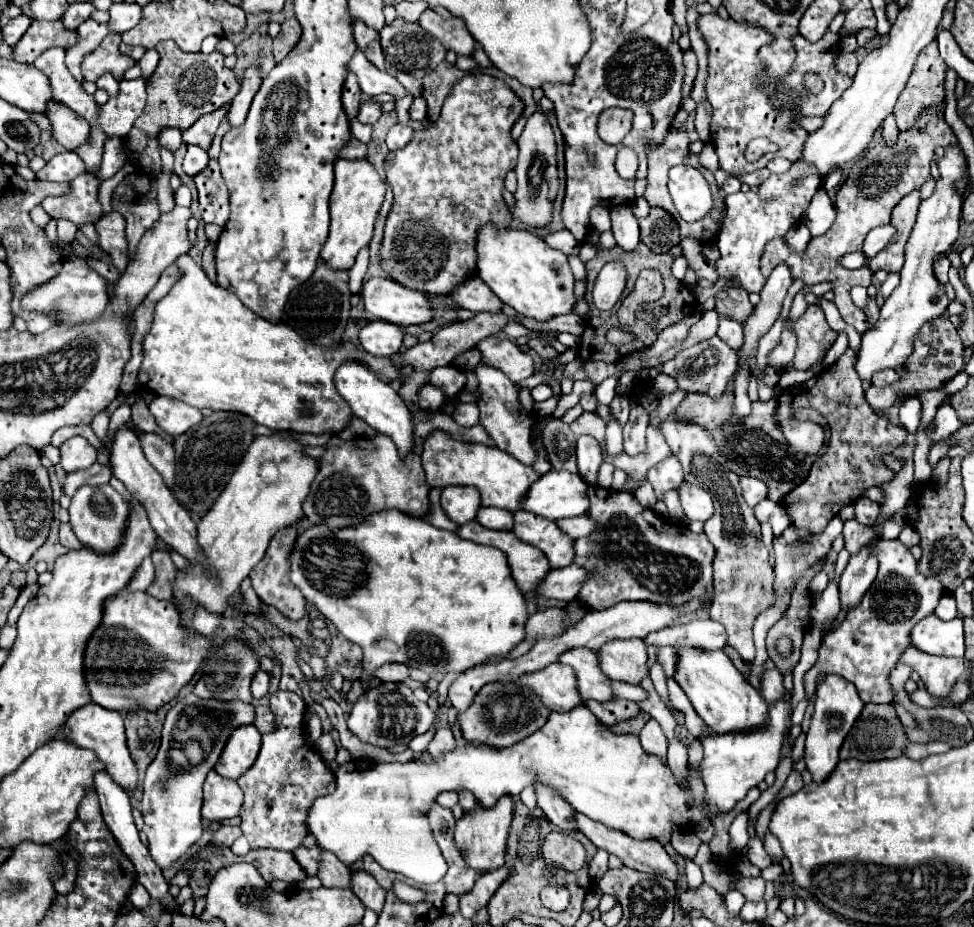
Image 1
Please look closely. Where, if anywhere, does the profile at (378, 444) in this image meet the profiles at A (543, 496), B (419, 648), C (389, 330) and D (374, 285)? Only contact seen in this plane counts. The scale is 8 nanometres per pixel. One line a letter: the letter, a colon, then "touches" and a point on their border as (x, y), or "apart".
A: apart
B: touches (365, 517)
C: apart
D: apart

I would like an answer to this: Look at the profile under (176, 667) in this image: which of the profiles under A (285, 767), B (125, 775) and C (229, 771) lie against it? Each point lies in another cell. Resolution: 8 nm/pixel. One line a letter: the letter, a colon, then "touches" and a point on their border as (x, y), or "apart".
A: apart
B: touches (107, 707)
C: apart

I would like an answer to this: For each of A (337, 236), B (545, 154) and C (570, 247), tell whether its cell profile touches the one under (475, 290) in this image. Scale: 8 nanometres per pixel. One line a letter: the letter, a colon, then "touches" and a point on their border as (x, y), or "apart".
A: apart
B: apart
C: apart

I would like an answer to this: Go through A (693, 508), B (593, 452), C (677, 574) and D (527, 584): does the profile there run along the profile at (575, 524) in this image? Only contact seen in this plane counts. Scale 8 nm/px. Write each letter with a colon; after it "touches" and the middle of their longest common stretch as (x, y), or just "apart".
A: apart
B: apart
C: touches (591, 531)
D: apart

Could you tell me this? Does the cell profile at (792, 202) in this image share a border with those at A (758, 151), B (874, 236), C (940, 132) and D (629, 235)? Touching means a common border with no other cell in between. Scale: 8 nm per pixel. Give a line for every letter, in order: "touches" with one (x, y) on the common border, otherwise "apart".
A: apart
B: apart
C: touches (762, 256)
D: apart

